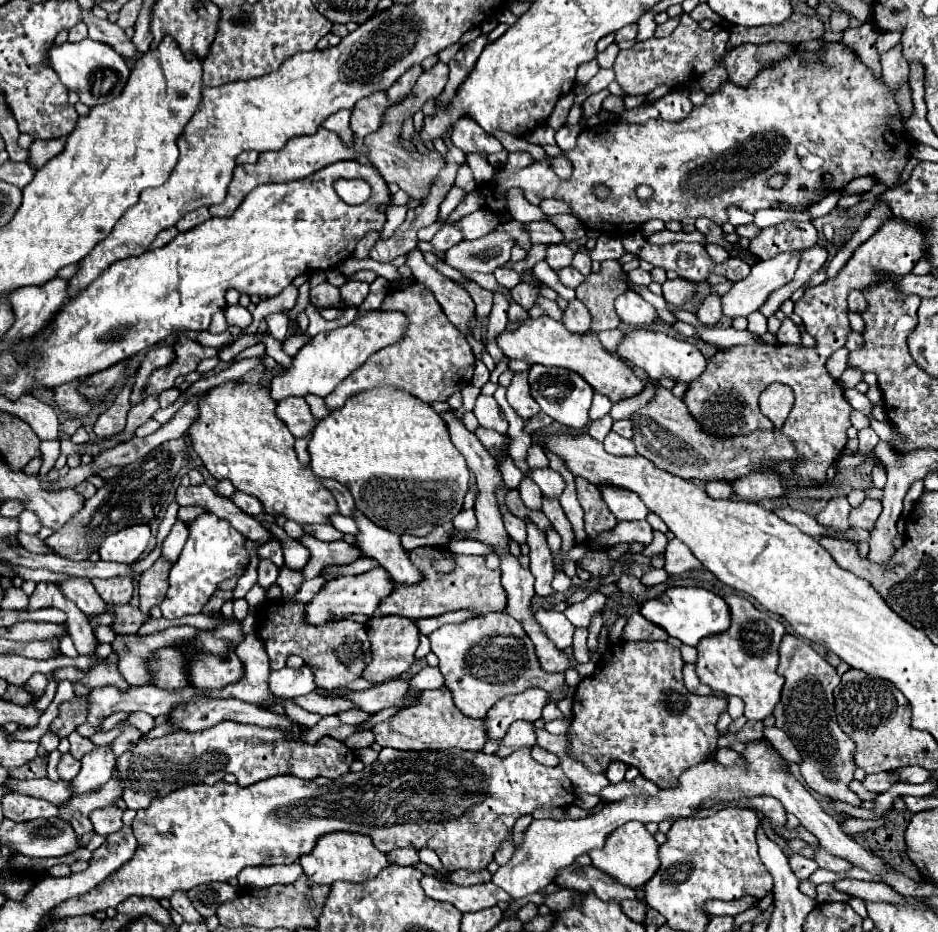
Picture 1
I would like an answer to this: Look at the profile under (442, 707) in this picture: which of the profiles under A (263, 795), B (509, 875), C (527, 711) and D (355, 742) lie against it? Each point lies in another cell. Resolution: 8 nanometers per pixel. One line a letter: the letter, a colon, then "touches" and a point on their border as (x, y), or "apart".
A: touches (431, 749)
B: apart
C: touches (486, 728)
D: touches (373, 735)

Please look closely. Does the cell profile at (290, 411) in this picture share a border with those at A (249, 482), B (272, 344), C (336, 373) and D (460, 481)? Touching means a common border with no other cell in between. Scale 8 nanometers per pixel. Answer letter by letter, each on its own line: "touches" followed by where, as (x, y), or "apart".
A: touches (283, 421)
B: apart
C: touches (290, 395)
D: touches (314, 428)

